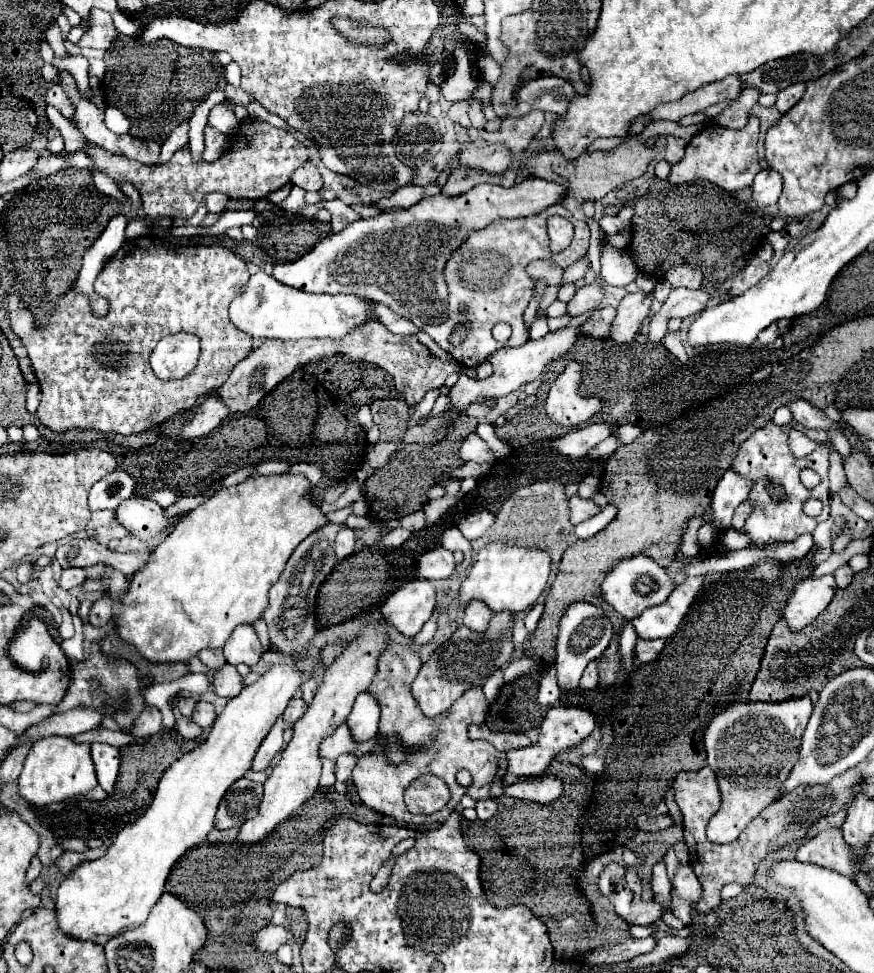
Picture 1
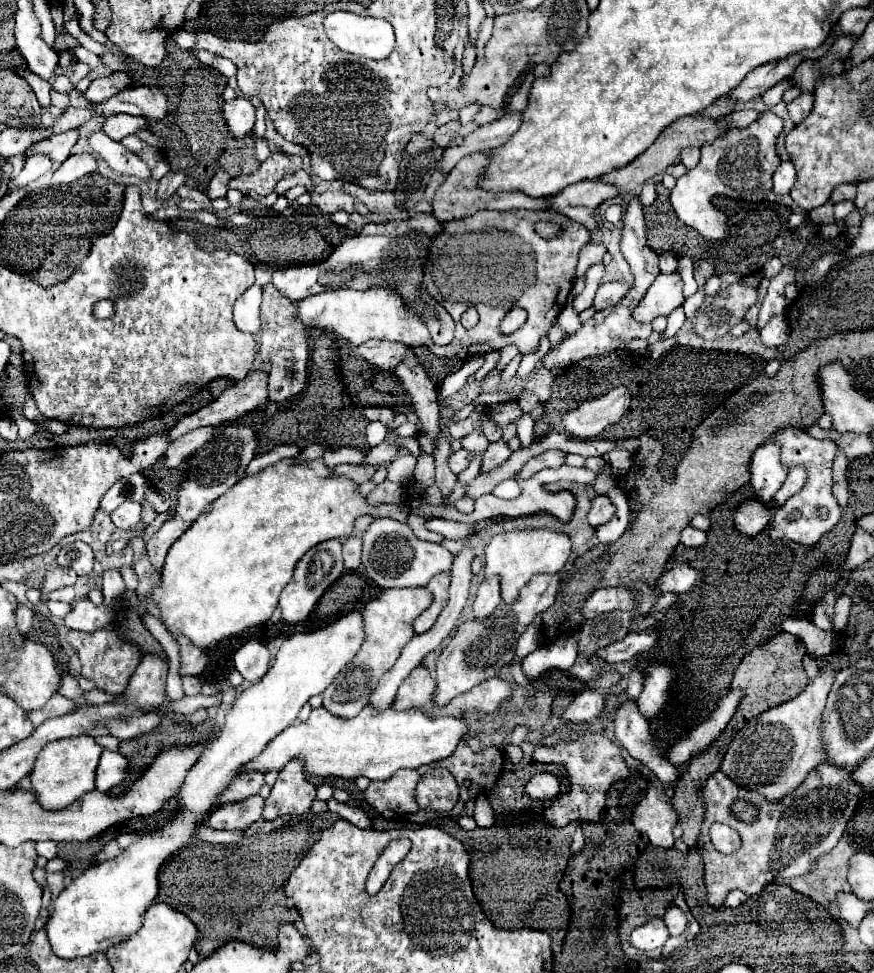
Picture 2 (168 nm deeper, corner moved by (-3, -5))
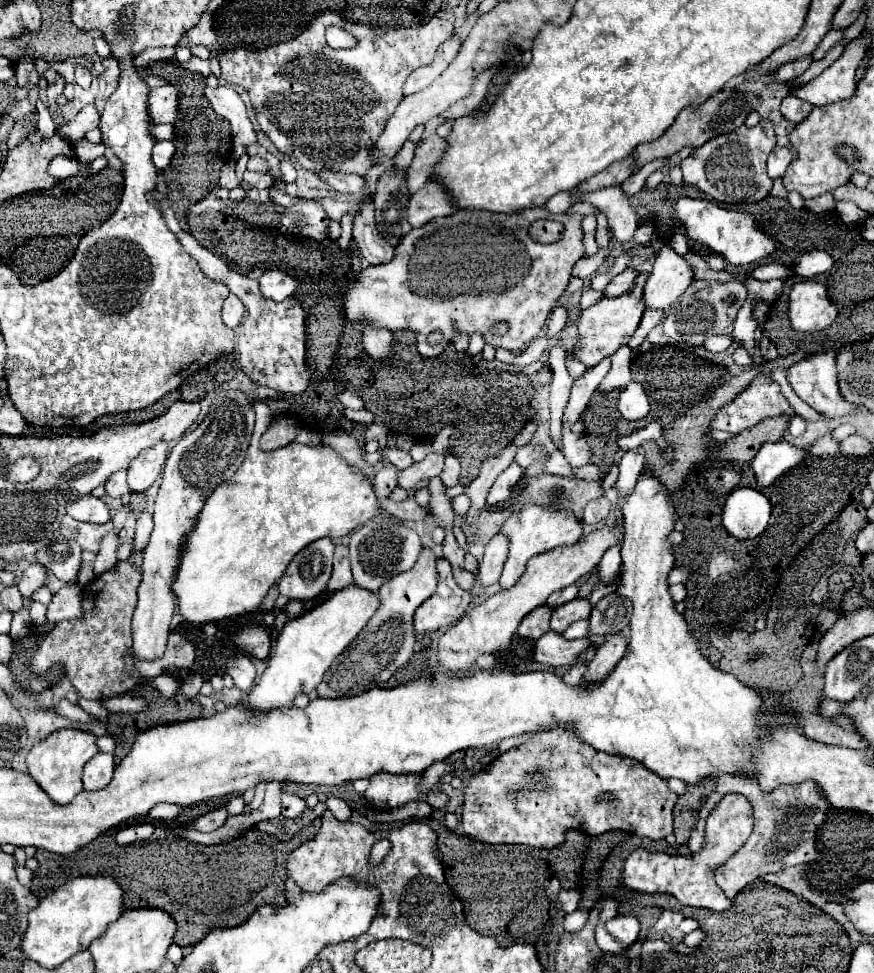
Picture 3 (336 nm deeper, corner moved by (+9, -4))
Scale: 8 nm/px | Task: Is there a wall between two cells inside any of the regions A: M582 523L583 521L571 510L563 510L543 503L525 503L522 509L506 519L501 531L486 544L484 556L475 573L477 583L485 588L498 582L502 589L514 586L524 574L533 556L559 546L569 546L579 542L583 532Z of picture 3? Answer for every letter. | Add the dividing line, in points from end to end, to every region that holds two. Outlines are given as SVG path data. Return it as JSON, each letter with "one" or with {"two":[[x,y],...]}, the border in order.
{"A":{"two":[[500,532],[507,536],[509,545],[499,581]]}}

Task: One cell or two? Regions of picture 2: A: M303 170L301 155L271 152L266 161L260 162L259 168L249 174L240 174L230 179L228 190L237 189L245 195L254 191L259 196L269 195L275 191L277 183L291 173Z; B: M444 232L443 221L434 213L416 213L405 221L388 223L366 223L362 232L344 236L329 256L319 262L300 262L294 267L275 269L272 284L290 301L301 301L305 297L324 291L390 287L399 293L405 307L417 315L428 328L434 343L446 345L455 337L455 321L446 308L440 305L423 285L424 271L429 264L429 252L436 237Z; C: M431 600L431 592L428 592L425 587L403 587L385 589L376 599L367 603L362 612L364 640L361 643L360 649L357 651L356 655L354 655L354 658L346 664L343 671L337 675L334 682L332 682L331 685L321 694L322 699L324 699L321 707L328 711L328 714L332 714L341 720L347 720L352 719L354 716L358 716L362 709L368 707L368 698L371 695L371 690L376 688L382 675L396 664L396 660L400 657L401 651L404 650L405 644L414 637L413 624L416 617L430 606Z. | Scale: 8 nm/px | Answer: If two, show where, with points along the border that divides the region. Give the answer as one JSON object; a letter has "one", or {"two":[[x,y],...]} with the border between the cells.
{"A":"one","B":"one","C":"one"}

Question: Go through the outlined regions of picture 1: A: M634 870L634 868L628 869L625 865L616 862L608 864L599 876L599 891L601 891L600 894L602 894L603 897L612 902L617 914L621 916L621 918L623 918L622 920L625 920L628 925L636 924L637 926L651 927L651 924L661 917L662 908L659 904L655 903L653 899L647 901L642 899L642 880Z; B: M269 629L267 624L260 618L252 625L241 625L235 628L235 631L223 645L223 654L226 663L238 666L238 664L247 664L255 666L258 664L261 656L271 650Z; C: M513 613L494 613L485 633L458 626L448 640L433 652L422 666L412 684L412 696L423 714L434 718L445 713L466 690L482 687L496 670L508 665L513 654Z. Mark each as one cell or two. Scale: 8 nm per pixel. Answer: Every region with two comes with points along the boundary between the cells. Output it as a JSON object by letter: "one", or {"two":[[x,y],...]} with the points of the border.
{"A":"one","B":{"two":[[252,624],[258,639],[264,653]]},"C":"one"}

